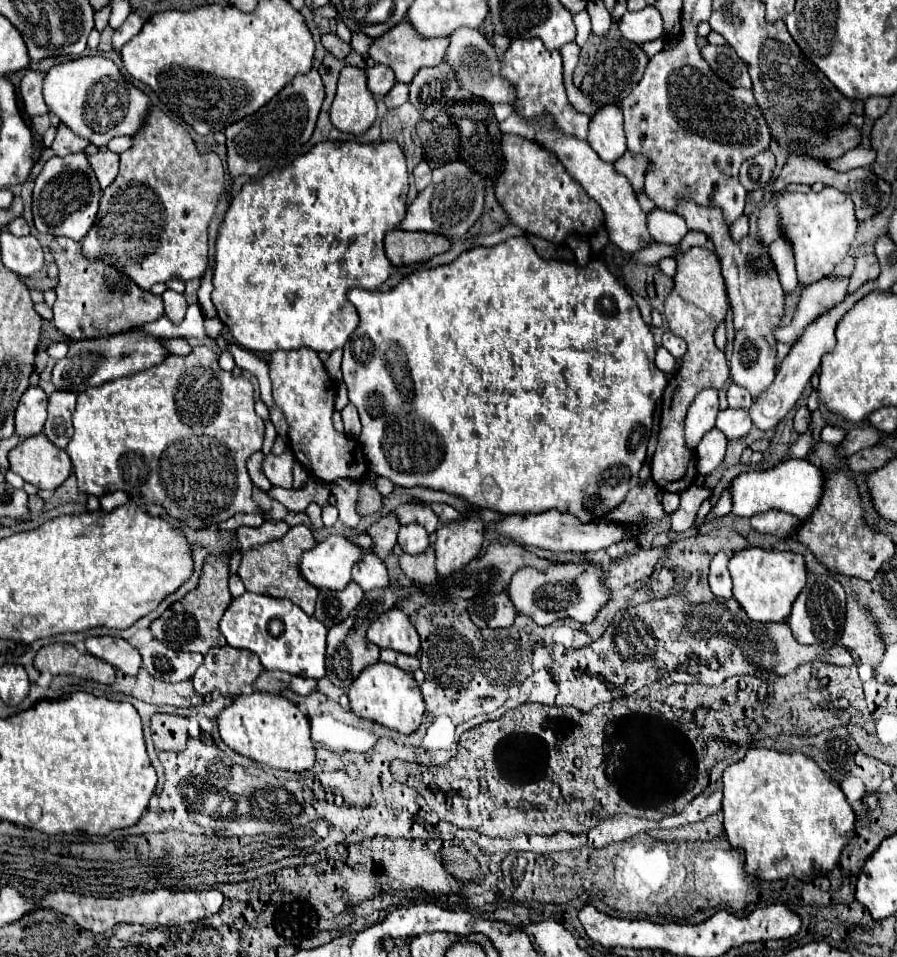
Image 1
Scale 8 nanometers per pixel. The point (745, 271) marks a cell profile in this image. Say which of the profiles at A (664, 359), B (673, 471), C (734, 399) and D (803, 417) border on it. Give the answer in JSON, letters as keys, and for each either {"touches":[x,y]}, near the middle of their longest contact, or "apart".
{"A":"apart","B":{"touches":[723,279]},"C":{"touches":[744,387]},"D":"apart"}

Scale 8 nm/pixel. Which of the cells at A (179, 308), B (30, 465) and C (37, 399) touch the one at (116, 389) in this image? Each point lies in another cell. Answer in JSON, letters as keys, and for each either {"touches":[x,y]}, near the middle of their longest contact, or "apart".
{"A":"apart","B":{"touches":[70,459]},"C":"apart"}

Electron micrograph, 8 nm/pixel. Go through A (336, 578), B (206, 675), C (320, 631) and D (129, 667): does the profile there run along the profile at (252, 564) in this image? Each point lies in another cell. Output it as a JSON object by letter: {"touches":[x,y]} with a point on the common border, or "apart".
{"A":{"touches":[300,573]},"B":"apart","C":{"touches":[282,598]},"D":"apart"}

